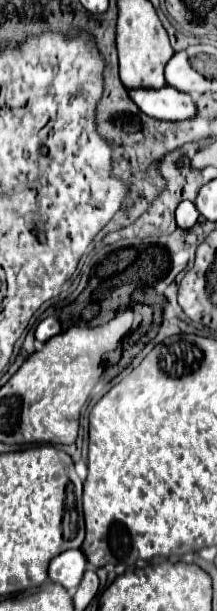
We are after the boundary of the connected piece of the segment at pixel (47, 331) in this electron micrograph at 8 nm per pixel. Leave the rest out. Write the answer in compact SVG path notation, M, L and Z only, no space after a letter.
M48 316L48 318L44 318L44 320L38 324L34 336L36 336L36 340L46 342L48 338L56 336L58 332L60 332L60 322L58 322L54 316Z

